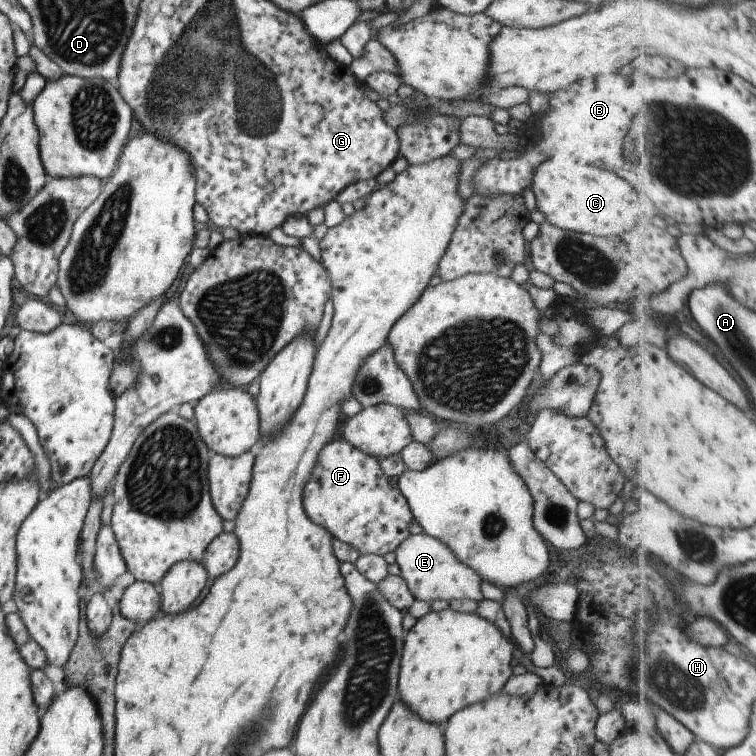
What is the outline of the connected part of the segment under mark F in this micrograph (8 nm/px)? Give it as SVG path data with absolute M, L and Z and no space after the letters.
M343 439L333 440L333 442L327 442L319 452L317 452L317 464L311 468L311 474L309 475L309 480L307 484L303 487L303 492L301 495L301 504L303 506L303 510L305 511L305 516L309 518L309 520L313 521L313 524L319 524L327 530L327 532L332 536L333 539L340 540L341 542L345 542L345 544L349 544L351 548L355 548L357 550L358 555L367 556L367 554L374 554L375 556L384 556L389 552L395 552L395 548L401 544L401 541L411 534L409 532L409 526L412 519L412 514L410 513L409 507L407 506L405 498L401 492L399 492L399 488L397 488L397 482L395 486L391 486L389 484L389 476L383 474L383 471L380 469L379 464L377 463L377 459L375 457L369 456L364 452L361 452L358 448L351 446L351 444L347 444Z

